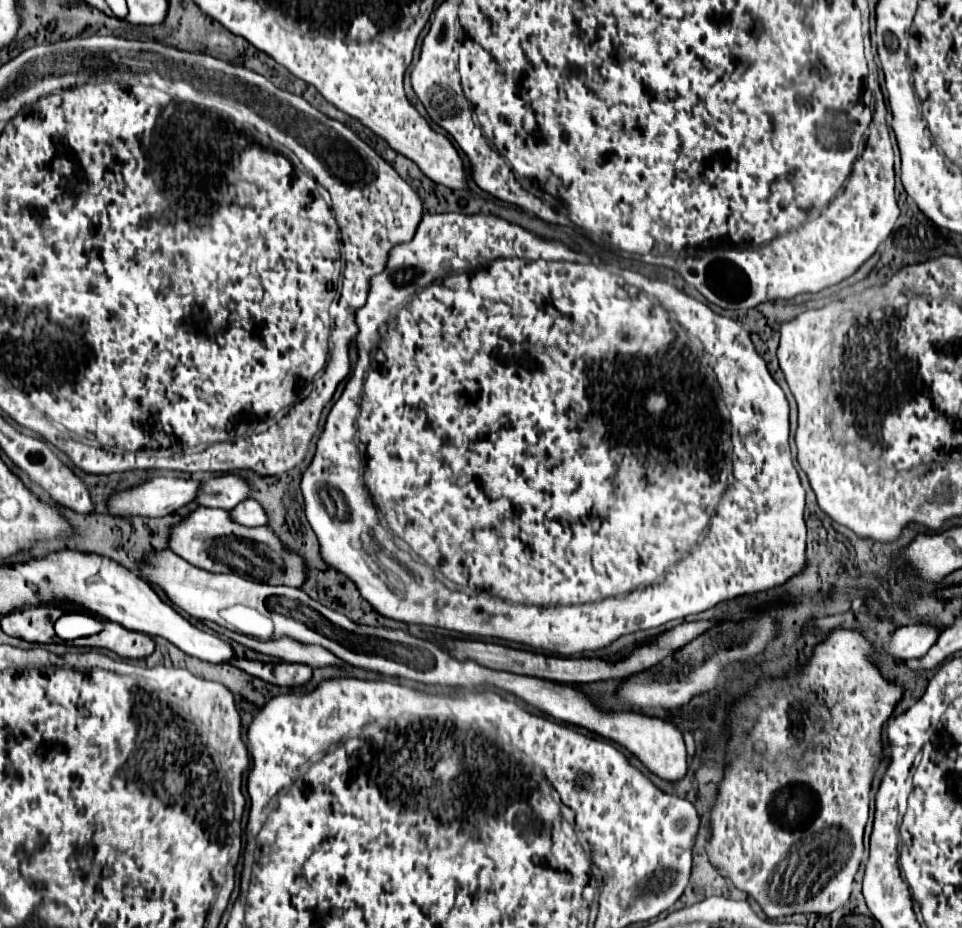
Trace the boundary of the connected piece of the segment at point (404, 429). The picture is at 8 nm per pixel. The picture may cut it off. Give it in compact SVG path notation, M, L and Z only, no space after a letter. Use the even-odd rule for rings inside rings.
M444 212L444 214L424 214L416 228L414 238L408 244L398 244L394 250L390 250L390 260L386 262L386 270L382 270L382 274L376 274L370 280L368 300L362 308L358 308L354 312L354 322L358 326L358 334L356 334L358 362L354 364L352 374L346 380L346 388L344 388L342 396L332 406L332 410L326 418L324 430L316 444L316 454L314 454L310 466L306 468L306 474L302 476L300 490L304 496L304 512L308 514L308 522L320 544L322 560L326 562L328 568L332 568L338 574L342 574L344 578L348 578L356 586L360 596L380 616L392 618L398 622L408 622L408 624L446 628L446 630L454 630L454 632L460 632L466 636L500 638L500 640L508 640L508 642L526 644L536 650L548 650L548 652L562 654L562 656L574 656L574 654L596 652L600 648L606 648L624 634L658 628L670 620L678 620L678 618L686 618L690 614L704 612L704 610L716 606L718 602L726 602L726 600L746 596L746 594L766 592L770 588L782 586L786 580L804 572L806 560L808 560L808 556L806 556L806 524L804 524L804 488L800 484L798 472L796 472L796 468L792 464L792 456L790 456L788 400L786 400L782 388L770 376L766 362L756 352L754 344L750 342L750 334L746 334L746 330L738 322L712 312L706 304L684 294L674 284L668 284L664 280L650 280L637 272L620 269L609 263L602 265L603 268L599 266L593 263L582 264L579 252L575 252L561 242L536 235L530 230L522 230L522 226L510 224L508 220L502 220L498 216ZM336 496L338 496L338 502L346 500L348 508L336 508ZM346 534L360 538L364 550L354 546ZM450 582L454 582L456 586L468 588L468 592L466 590L452 592ZM606 598L610 598L610 608L568 608L568 604L570 606L594 604L594 602L600 602Z

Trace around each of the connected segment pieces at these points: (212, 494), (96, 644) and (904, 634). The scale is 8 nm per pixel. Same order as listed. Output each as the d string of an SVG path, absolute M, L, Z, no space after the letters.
M226 474L202 482L202 494L198 494L196 504L206 508L230 510L248 496L250 496L250 486L246 484L246 480L234 474Z
M104 620L106 628L100 634L82 638L82 646L90 648L106 648L116 652L122 658L146 658L154 652L154 638L142 632L130 632L120 624Z
M912 624L902 626L890 636L890 654L900 660L922 658L938 640L942 630L934 624Z

